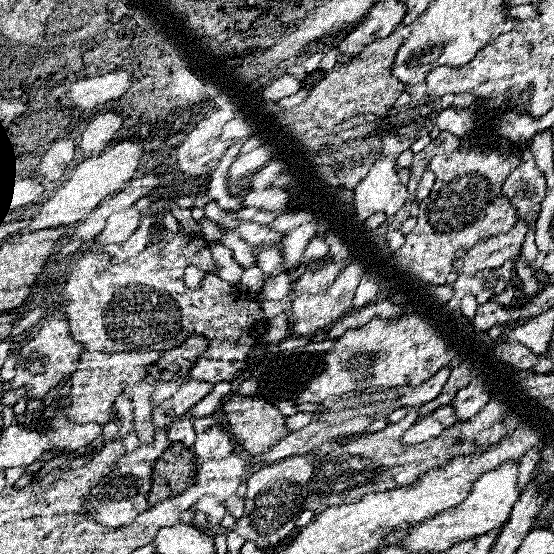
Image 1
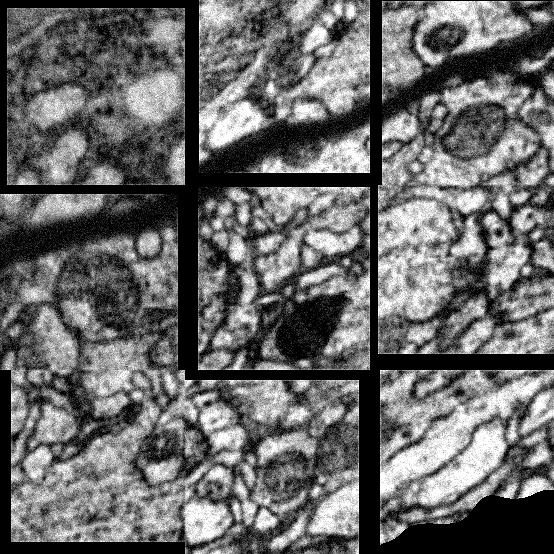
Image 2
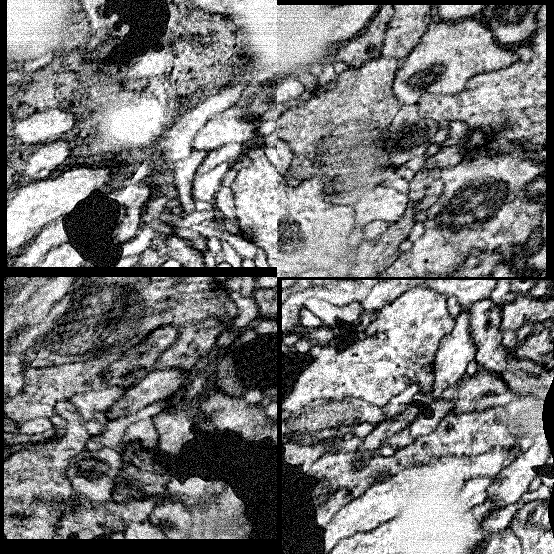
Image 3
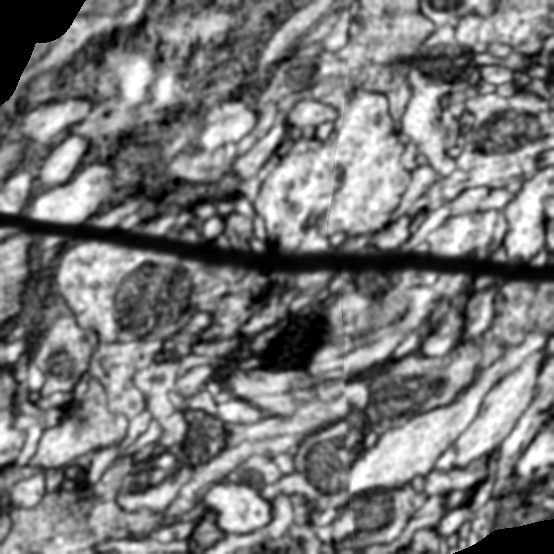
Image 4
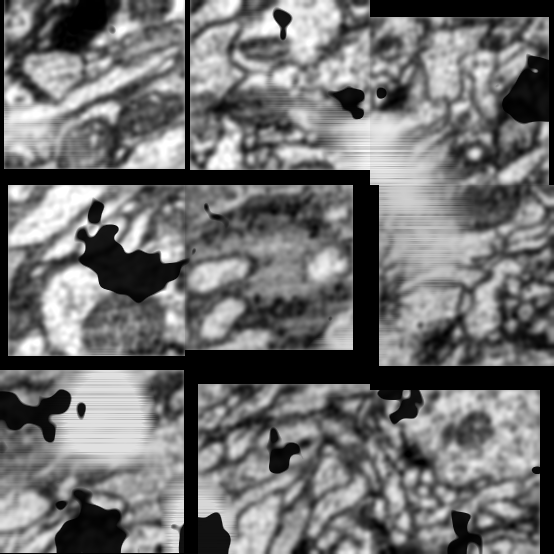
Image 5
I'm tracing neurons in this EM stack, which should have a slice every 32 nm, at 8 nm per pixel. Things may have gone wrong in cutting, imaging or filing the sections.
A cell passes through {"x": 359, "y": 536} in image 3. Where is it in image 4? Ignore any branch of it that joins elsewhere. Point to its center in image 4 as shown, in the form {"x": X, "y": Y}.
{"x": 500, "y": 411}

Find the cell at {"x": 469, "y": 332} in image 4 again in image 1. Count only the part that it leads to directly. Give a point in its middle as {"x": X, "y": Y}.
{"x": 473, "y": 397}

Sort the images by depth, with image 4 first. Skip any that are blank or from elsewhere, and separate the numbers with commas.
4, 5, 1, 2, 3

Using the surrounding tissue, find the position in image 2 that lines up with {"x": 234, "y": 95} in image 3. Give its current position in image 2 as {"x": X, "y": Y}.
{"x": 248, "y": 81}

